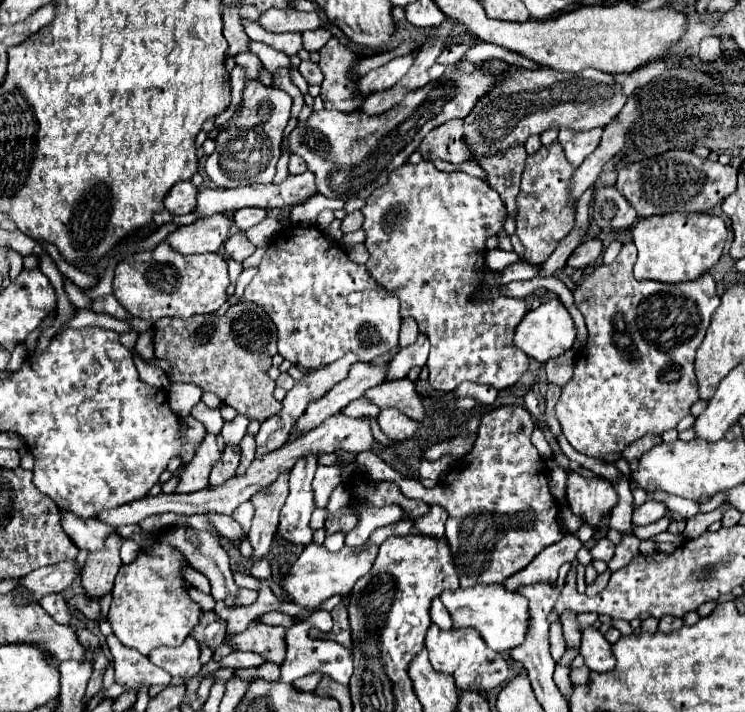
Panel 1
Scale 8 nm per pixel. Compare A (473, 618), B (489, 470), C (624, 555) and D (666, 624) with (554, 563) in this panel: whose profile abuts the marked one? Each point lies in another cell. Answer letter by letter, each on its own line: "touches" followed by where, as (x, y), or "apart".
A: touches (508, 590)
B: touches (533, 558)
C: apart
D: apart

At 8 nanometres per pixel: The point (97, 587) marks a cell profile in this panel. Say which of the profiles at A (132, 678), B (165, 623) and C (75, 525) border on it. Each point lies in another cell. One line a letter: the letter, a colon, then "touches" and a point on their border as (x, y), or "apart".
A: apart
B: touches (114, 578)
C: touches (104, 543)

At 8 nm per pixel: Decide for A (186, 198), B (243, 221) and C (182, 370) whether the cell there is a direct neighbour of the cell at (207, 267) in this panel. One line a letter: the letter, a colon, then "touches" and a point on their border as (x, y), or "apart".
A: apart
B: apart
C: touches (183, 318)

